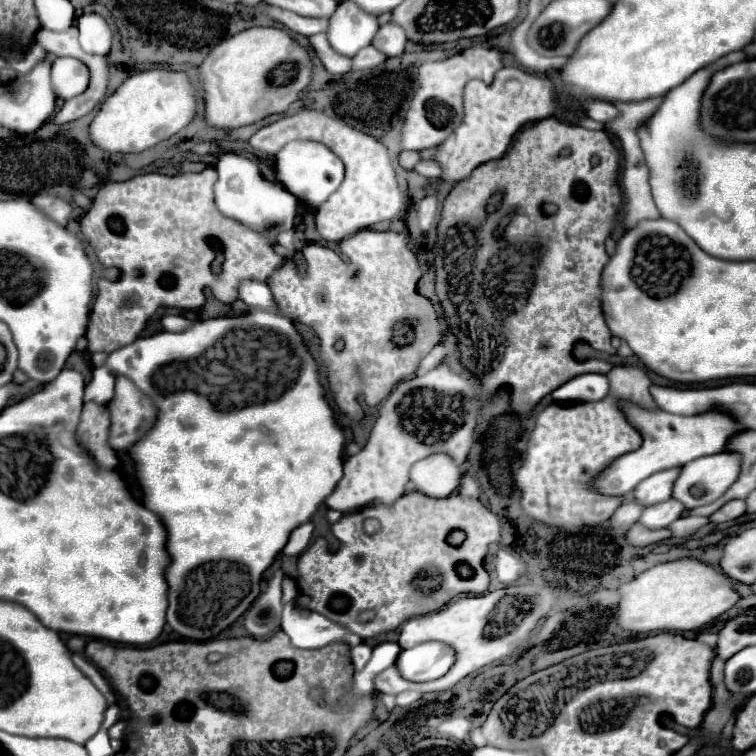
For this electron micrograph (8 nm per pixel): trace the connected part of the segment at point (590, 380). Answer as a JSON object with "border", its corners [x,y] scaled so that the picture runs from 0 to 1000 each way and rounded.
{"border":[[[770,495],[730,519],[735,532],[791,532],[804,524],[804,500],[799,495]]]}

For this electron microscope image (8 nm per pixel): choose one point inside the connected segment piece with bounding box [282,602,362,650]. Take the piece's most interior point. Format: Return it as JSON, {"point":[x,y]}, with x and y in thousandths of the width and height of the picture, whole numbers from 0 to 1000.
{"point":[406,832]}

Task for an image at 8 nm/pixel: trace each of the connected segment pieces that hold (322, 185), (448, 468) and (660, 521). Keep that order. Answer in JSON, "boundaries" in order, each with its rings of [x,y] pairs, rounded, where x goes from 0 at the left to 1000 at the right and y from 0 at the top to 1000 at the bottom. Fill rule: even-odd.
{"boundaries":[[[[392,185],[392,188],[378,190],[365,204],[365,238],[376,243],[378,251],[384,251],[399,267],[421,275],[452,243],[455,217],[429,190],[410,188],[410,185]]],[[[571,601],[542,622],[545,643],[571,659],[593,659],[608,646],[608,635],[608,616],[593,601]]],[[[892,659],[873,664],[873,667],[862,667],[852,675],[849,685],[844,688],[849,696],[854,698],[884,698],[889,690],[894,690],[902,680],[907,677],[902,664],[894,664]]]]}

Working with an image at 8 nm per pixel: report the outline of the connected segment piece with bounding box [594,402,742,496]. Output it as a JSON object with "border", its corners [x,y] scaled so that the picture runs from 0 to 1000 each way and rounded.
{"border":[[[820,532],[820,540],[825,550],[831,550],[833,561],[847,571],[847,577],[852,579],[852,587],[841,598],[820,603],[788,632],[786,638],[788,648],[802,656],[833,656],[836,648],[852,632],[868,624],[905,616],[929,603],[958,598],[963,579],[968,579],[968,574],[979,574],[981,569],[981,563],[974,563],[974,556],[966,548],[958,548],[952,542],[942,542],[942,545],[931,545],[921,550],[894,550],[870,540],[857,542],[836,532]]]}

